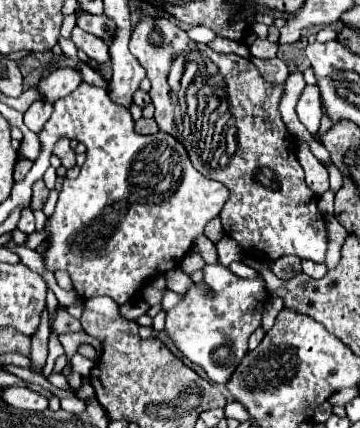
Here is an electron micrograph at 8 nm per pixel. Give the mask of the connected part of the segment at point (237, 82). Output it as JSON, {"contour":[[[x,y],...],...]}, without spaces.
{"contour":[[[147,17],[143,23],[137,23],[133,29],[129,49],[139,59],[139,63],[147,71],[147,79],[151,81],[151,101],[155,105],[155,121],[161,131],[173,135],[181,141],[191,157],[191,163],[197,171],[201,171],[209,179],[221,181],[225,187],[231,189],[231,199],[225,203],[223,211],[219,213],[223,221],[223,229],[229,237],[233,237],[245,255],[255,257],[259,261],[275,261],[283,255],[297,255],[301,259],[311,259],[315,263],[325,261],[329,237],[325,219],[321,217],[315,193],[307,187],[303,167],[297,161],[295,141],[289,135],[285,123],[281,121],[279,113],[279,99],[283,95],[283,85],[267,83],[251,59],[239,55],[223,55],[211,51],[207,47],[207,63],[205,73],[195,71],[191,75],[189,87],[183,87],[183,99],[171,99],[171,87],[167,83],[169,69],[177,55],[195,55],[193,51],[199,47],[187,35],[155,35],[155,29],[171,29],[171,21],[165,17]]]}

